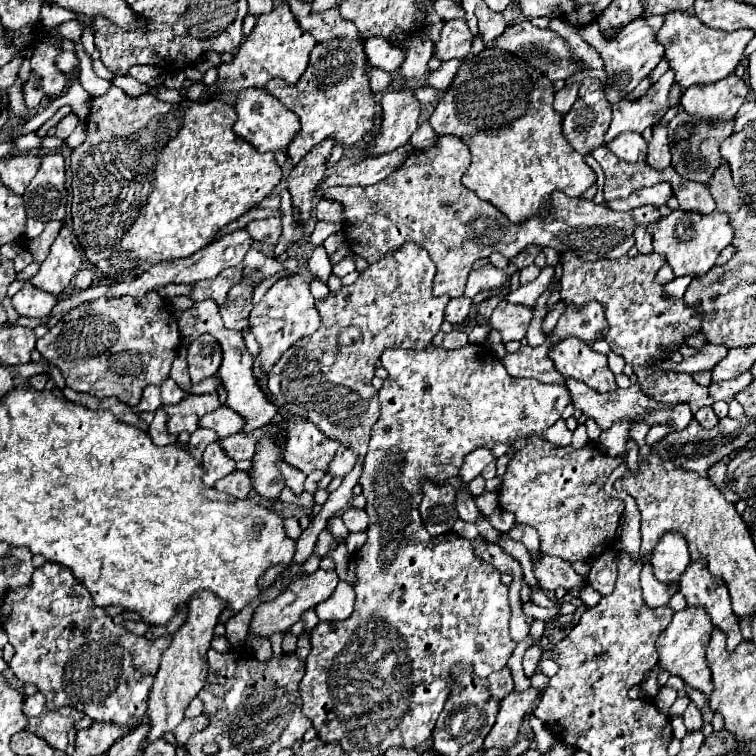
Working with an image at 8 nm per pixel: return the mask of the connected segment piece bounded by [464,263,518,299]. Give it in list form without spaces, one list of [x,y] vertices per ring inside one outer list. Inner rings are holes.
[[[492,263],[480,267],[480,269],[474,269],[470,271],[468,275],[468,283],[464,295],[466,297],[476,297],[480,291],[486,291],[486,289],[498,289],[506,283],[506,279],[510,279],[514,273],[518,271],[518,267],[514,263],[510,263],[506,269],[496,269]]]

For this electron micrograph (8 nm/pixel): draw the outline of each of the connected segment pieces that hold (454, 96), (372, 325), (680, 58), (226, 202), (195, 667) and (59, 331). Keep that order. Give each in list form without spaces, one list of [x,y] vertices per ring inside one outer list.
[[[486,47],[482,53],[472,55],[462,63],[452,85],[440,97],[430,117],[430,123],[438,135],[458,137],[472,153],[472,163],[462,175],[462,185],[474,191],[480,199],[488,199],[494,207],[508,215],[512,223],[522,223],[524,219],[546,211],[552,191],[582,195],[596,183],[596,173],[562,135],[562,115],[554,111],[552,87],[552,81],[548,81],[538,69],[530,67],[518,55]]]
[[[404,243],[390,251],[360,273],[354,285],[340,287],[340,291],[332,291],[324,301],[316,301],[322,319],[320,329],[314,335],[296,341],[268,373],[268,395],[272,403],[278,405],[280,413],[290,421],[298,417],[310,419],[324,435],[340,443],[350,443],[350,449],[356,449],[360,457],[352,473],[348,473],[342,485],[330,493],[322,511],[296,541],[292,565],[300,565],[312,555],[316,539],[328,519],[342,511],[352,499],[352,487],[362,475],[370,429],[380,417],[378,391],[372,387],[372,377],[382,351],[388,347],[412,347],[414,351],[420,351],[428,347],[432,337],[440,331],[450,297],[432,295],[434,275],[436,265],[430,261],[424,247]]]
[[[670,11],[664,15],[664,23],[660,31],[656,33],[656,41],[664,45],[664,57],[668,59],[670,69],[674,71],[674,81],[680,85],[680,91],[684,93],[690,85],[708,85],[716,83],[738,67],[742,61],[742,53],[748,45],[748,41],[754,37],[748,29],[736,31],[736,33],[724,33],[718,29],[706,27],[700,19],[694,15],[688,15],[684,11]]]
[[[110,89],[104,97],[94,97],[90,101],[90,115],[86,121],[86,141],[72,149],[70,157],[70,171],[72,171],[72,219],[74,219],[74,235],[84,249],[88,261],[92,261],[108,279],[122,283],[122,281],[132,281],[138,275],[146,273],[152,265],[160,263],[162,259],[184,259],[190,257],[192,253],[200,251],[204,245],[208,245],[214,235],[228,225],[230,221],[238,219],[244,215],[248,209],[252,209],[256,203],[266,199],[270,191],[278,185],[280,181],[280,167],[274,161],[272,153],[256,153],[248,141],[238,137],[232,127],[236,123],[236,111],[232,105],[222,103],[222,101],[180,101],[180,103],[164,103],[158,101],[156,97],[150,97],[150,93],[140,95],[140,97],[128,97],[122,89]]]
[[[200,589],[200,593],[194,593],[194,597],[188,601],[186,623],[172,635],[172,643],[162,655],[162,663],[150,693],[148,715],[150,715],[152,727],[148,733],[148,743],[160,739],[166,731],[172,731],[184,719],[186,707],[206,683],[206,675],[208,675],[206,651],[210,649],[210,641],[214,639],[214,627],[218,623],[218,617],[226,609],[224,603],[226,601],[220,601],[220,597],[216,597],[212,591],[206,591],[206,589]]]
[[[156,291],[140,297],[100,297],[82,303],[62,315],[62,321],[36,343],[42,357],[62,369],[70,389],[98,399],[118,397],[128,407],[138,405],[146,385],[160,385],[168,377],[178,347],[176,317]]]

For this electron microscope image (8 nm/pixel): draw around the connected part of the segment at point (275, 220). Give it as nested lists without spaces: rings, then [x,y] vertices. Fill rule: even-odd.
[[[270,217],[270,219],[256,219],[246,225],[246,231],[254,241],[260,241],[264,245],[276,247],[280,235],[282,235],[282,221],[280,217]]]

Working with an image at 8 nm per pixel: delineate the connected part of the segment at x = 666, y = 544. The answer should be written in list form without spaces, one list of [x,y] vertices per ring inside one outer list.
[[[676,531],[664,533],[652,551],[650,563],[658,581],[676,583],[680,579],[680,573],[684,573],[690,563],[690,551],[684,537]]]

